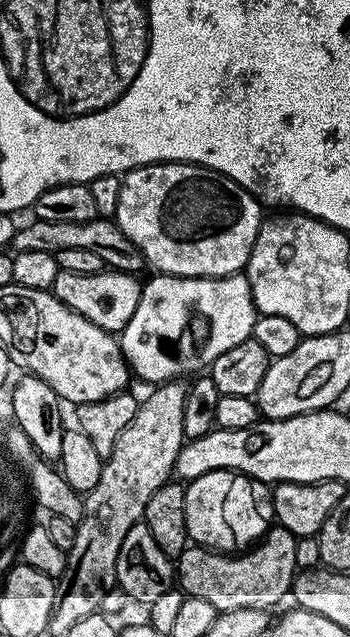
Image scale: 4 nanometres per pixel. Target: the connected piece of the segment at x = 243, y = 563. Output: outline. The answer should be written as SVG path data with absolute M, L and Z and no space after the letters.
M278 526L268 528L266 536L258 541L250 550L238 554L212 552L210 548L188 546L177 558L177 584L186 595L202 598L215 608L216 613L245 610L246 608L262 608L271 610L282 596L290 593L291 585L295 583L297 569L297 537L289 530Z

